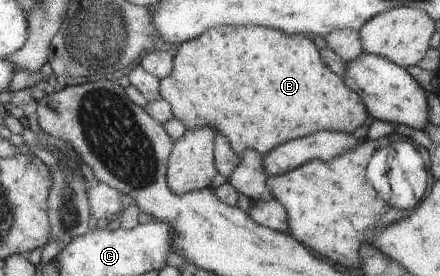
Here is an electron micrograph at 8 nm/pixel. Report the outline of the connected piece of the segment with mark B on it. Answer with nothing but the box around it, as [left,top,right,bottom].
[159,25,370,155]

